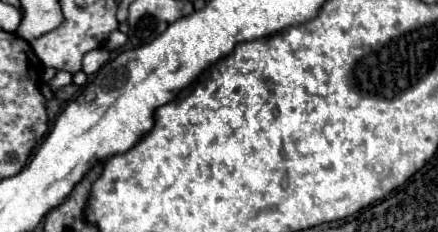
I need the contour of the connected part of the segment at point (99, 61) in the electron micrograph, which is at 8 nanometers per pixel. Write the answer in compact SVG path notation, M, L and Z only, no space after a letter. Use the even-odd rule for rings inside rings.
M99 47L99 49L93 49L89 51L85 57L83 57L83 71L87 75L93 75L101 65L105 65L109 61L109 51L105 47Z

